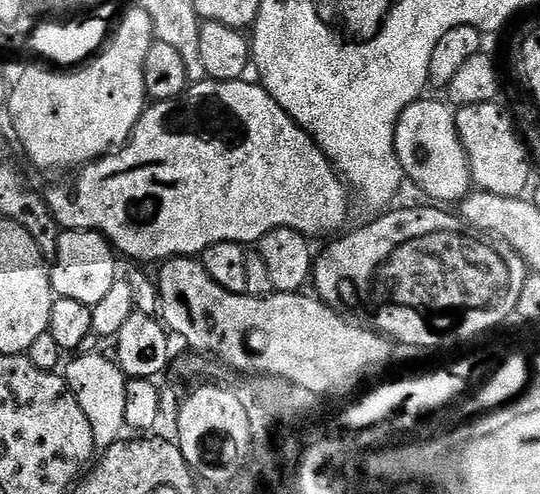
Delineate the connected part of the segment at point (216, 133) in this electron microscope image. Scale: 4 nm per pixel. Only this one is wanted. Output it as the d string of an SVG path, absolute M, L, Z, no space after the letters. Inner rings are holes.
M205 80L186 87L186 91L176 100L155 102L143 110L136 128L124 146L119 146L113 152L91 162L77 171L78 179L74 182L74 195L70 195L62 186L54 186L44 194L47 205L55 216L62 230L97 230L109 240L119 255L127 254L135 258L135 263L155 262L161 264L168 258L188 258L200 256L212 244L221 242L240 242L257 244L268 232L276 228L292 228L307 236L314 234L330 234L341 231L346 217L350 214L351 191L340 177L333 164L327 160L326 153L312 140L306 130L299 128L294 121L272 100L272 96L257 81L239 80L237 82L212 82Z

